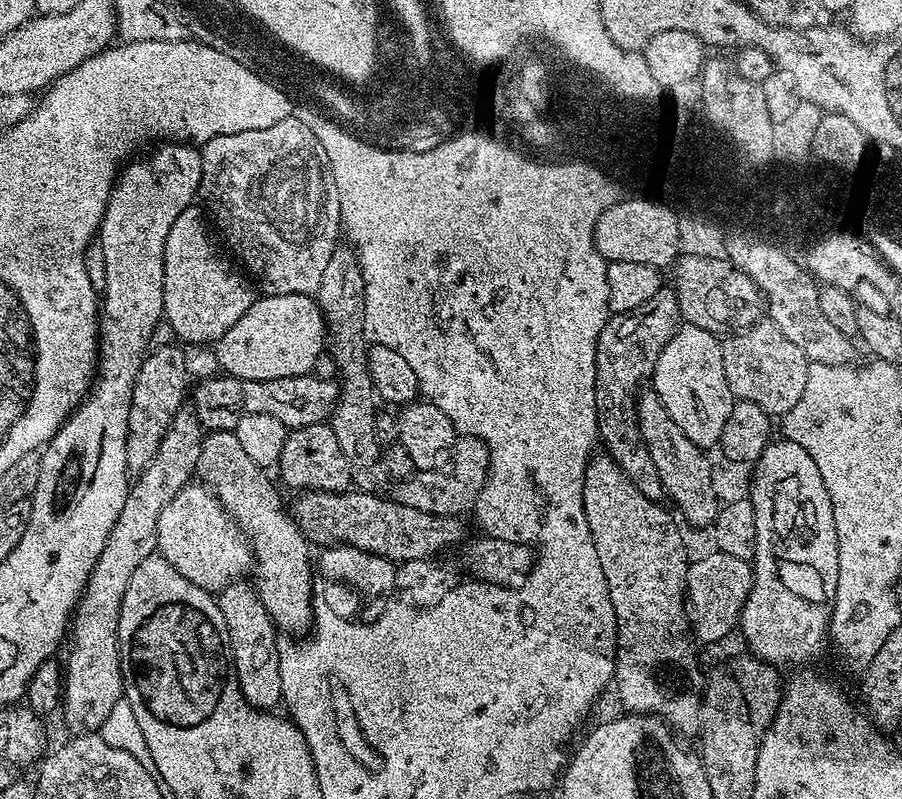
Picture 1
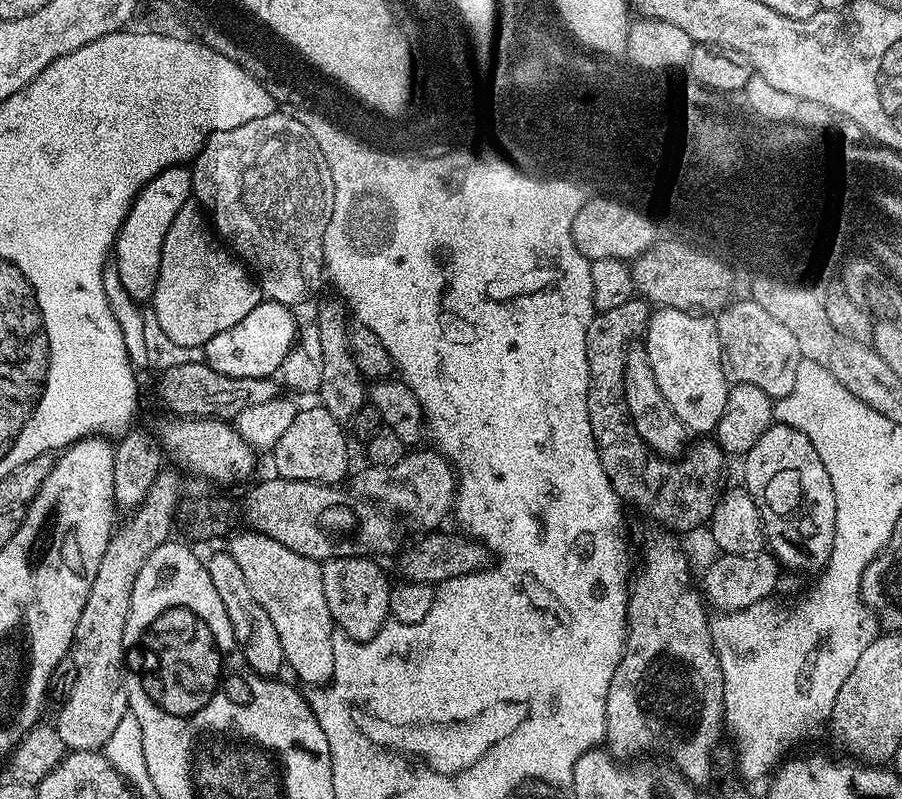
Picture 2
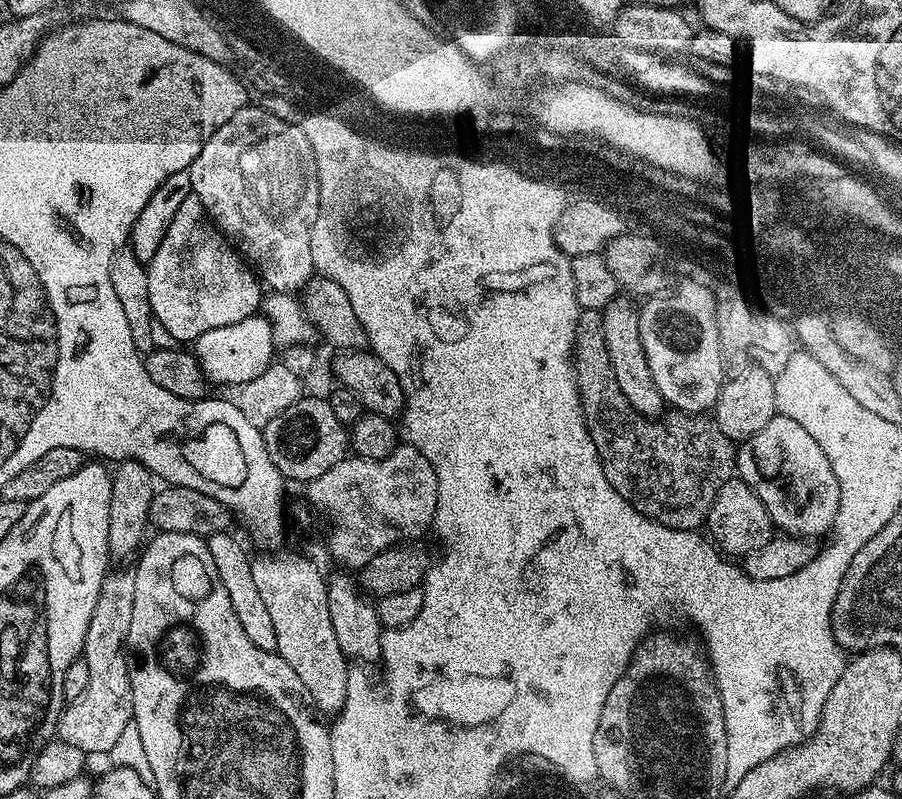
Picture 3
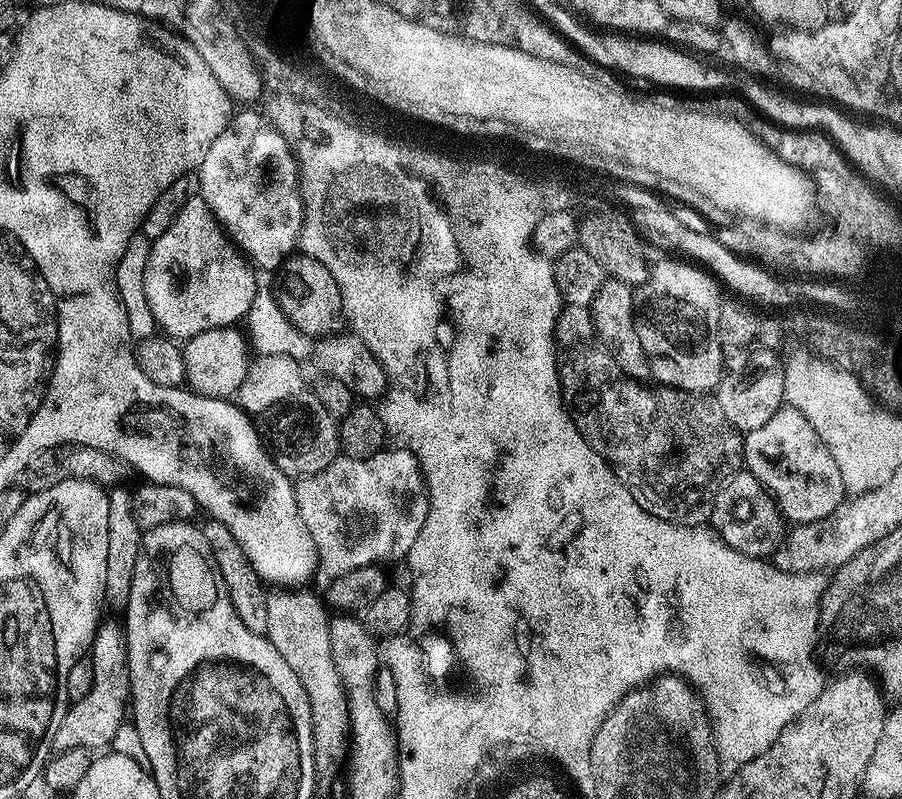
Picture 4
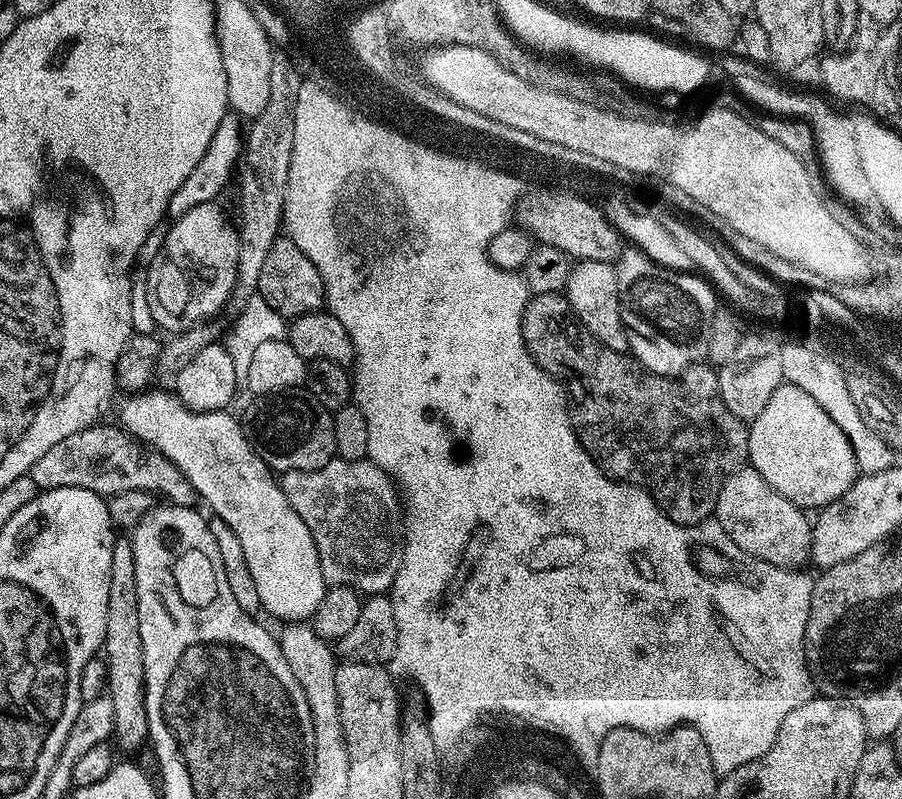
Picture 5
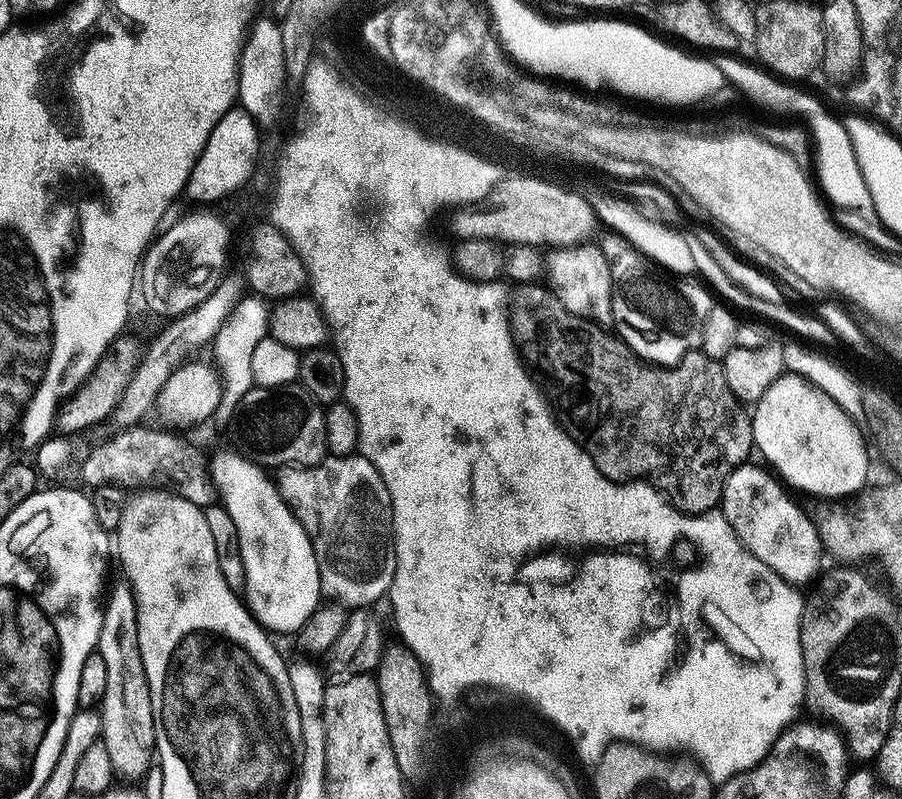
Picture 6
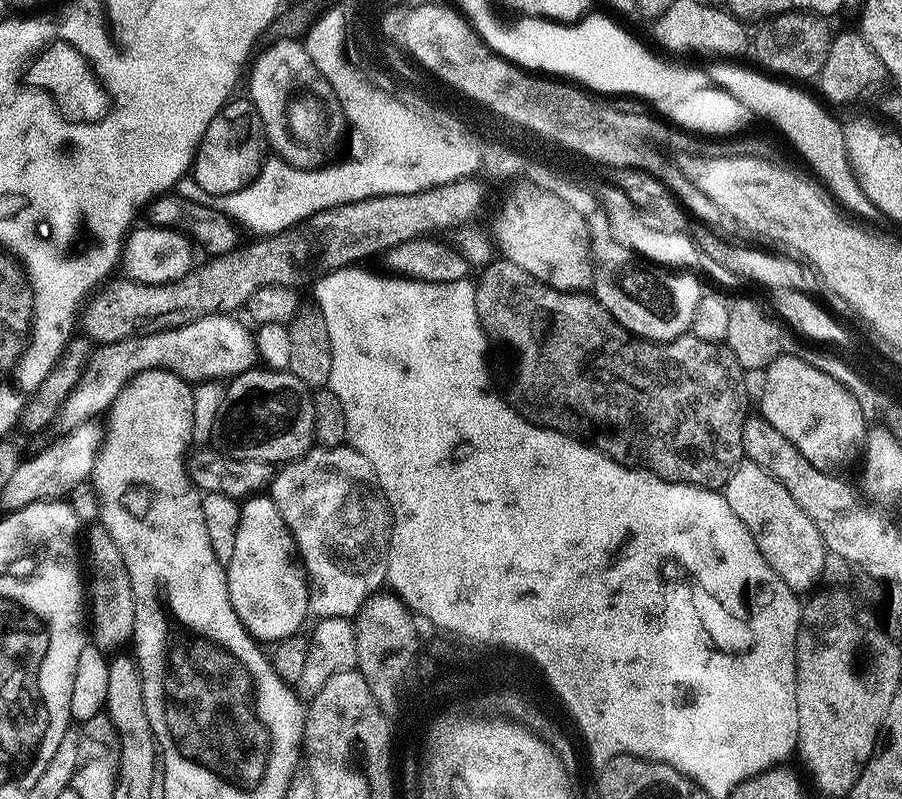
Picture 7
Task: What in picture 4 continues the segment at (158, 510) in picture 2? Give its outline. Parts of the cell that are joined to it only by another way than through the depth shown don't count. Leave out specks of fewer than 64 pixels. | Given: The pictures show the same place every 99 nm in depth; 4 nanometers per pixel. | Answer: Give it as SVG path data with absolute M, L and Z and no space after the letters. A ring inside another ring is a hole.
M101 623L96 629L96 637L92 640L91 655L92 685L81 700L71 701L66 718L62 718L62 726L58 726L58 734L54 734L52 747L56 752L75 748L107 749L118 733L118 728L126 723L126 713L130 708L128 645L122 639L119 623Z

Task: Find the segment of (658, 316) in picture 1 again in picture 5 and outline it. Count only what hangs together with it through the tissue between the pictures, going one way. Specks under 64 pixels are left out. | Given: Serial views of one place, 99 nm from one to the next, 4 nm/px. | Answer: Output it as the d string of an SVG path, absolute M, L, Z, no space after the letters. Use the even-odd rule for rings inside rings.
M554 292L529 299L524 308L522 334L535 367L557 381L564 380L568 387L570 422L579 425L582 447L606 475L644 489L676 524L703 524L715 513L722 486L739 468L745 467L749 429L723 402L715 367L697 362L675 378L655 375L631 355L602 346L580 325L567 299Z

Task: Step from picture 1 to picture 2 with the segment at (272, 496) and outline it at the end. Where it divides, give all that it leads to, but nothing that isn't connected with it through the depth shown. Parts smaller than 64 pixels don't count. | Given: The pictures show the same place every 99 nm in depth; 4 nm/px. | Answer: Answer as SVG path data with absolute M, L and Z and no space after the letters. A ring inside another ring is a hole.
M243 531L226 544L226 550L242 569L254 594L254 602L270 614L270 622L274 622L274 630L278 630L278 639L282 642L285 665L289 669L292 667L301 685L323 686L329 683L334 670L334 625L326 606L326 594L322 594L320 564L302 558L302 554L294 554L294 550L286 550L282 542L262 532Z

